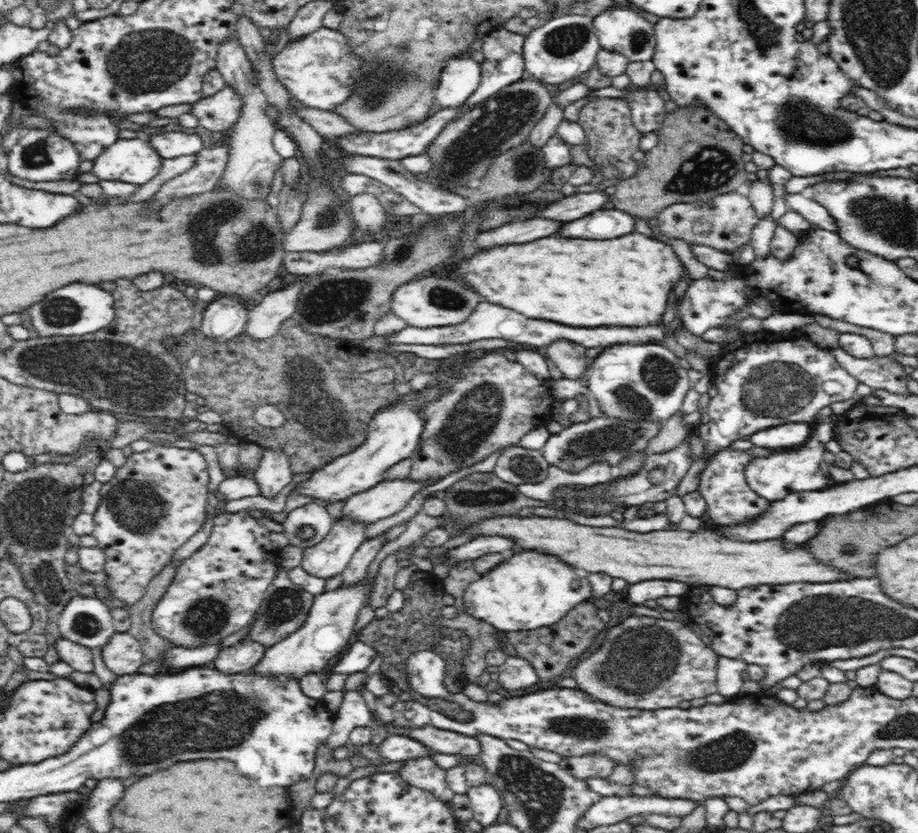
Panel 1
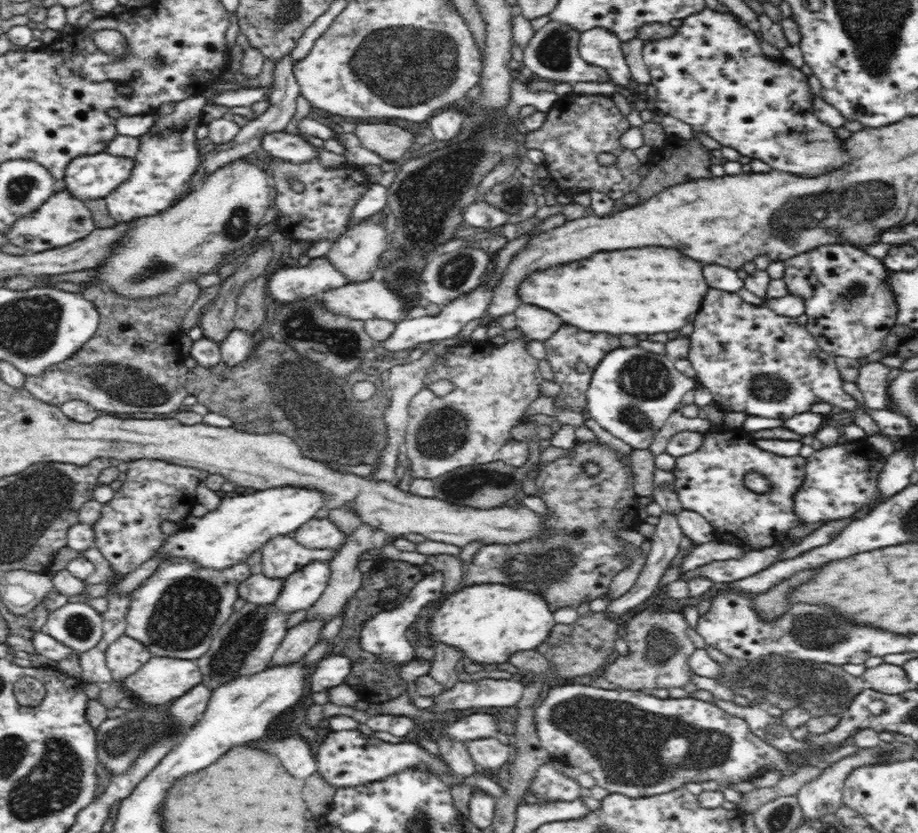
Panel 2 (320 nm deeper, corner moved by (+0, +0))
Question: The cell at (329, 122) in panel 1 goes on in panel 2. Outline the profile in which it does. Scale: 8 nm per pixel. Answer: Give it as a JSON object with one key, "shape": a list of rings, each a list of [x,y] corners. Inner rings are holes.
{"shape":[[[359,123],[355,134],[361,146],[390,162],[402,163],[404,154],[416,144],[416,135],[391,123]]]}

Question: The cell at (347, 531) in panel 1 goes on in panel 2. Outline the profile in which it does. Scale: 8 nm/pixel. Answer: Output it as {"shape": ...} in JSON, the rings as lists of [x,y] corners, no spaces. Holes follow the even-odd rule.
{"shape":[[[314,561],[282,581],[282,590],[272,605],[289,616],[312,606],[328,586],[331,568],[328,563]]]}

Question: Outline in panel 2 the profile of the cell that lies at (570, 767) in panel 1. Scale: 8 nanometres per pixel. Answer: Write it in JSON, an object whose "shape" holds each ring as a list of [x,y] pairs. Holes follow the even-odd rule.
{"shape":[[[550,764],[539,766],[536,779],[531,785],[531,792],[540,799],[564,799],[570,802],[580,798],[581,787],[574,778],[566,778]]]}

